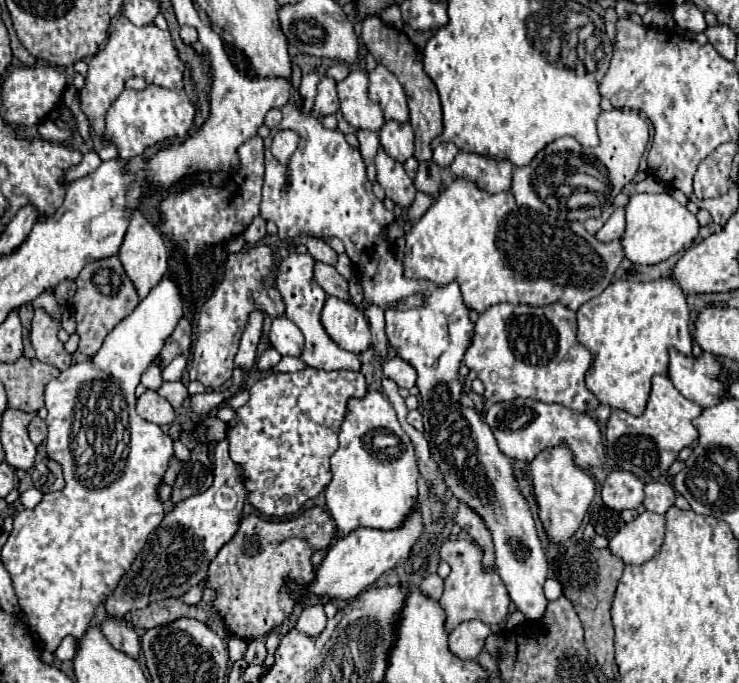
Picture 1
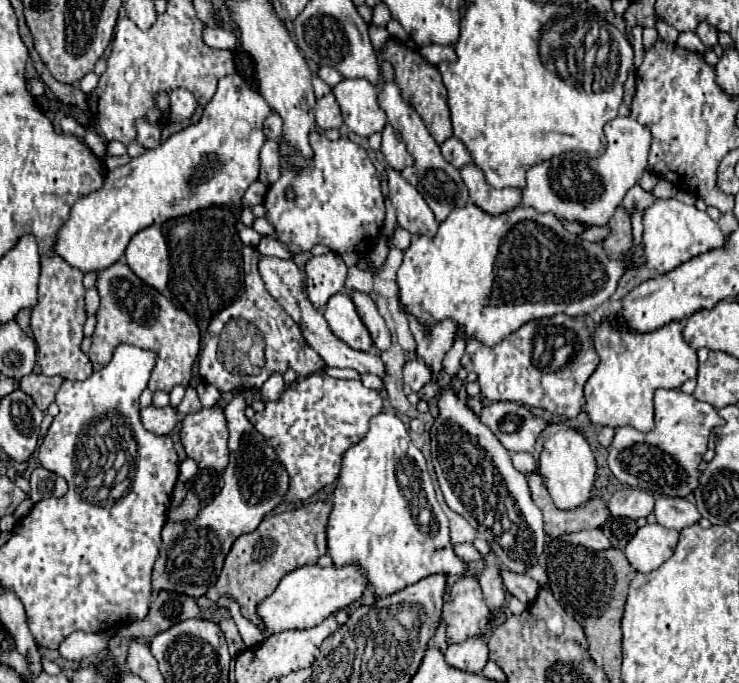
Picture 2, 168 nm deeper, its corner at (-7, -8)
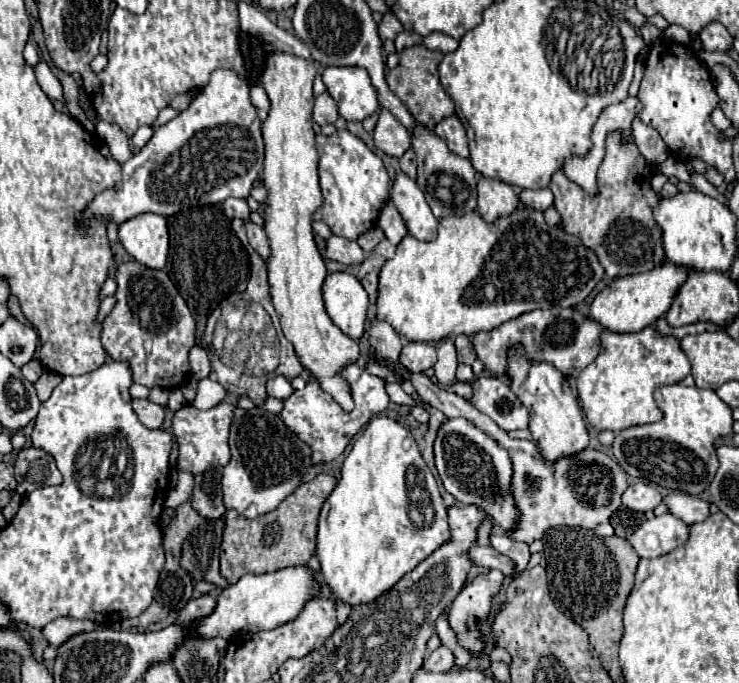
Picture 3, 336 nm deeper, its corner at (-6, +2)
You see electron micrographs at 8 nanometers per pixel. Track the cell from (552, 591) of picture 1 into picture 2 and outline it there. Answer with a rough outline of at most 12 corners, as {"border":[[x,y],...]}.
{"border":[[540,565],[532,567],[528,575],[544,589],[550,589],[548,575]]}

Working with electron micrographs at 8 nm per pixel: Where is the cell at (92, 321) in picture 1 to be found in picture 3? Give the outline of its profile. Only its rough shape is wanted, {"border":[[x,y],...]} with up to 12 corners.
{"border":[[117,267],[101,343],[135,383],[189,377],[195,319],[165,271]]}

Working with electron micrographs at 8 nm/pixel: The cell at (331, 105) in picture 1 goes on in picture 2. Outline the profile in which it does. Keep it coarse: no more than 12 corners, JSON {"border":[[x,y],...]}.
{"border":[[332,93],[318,99],[316,125],[324,131],[342,125]]}

